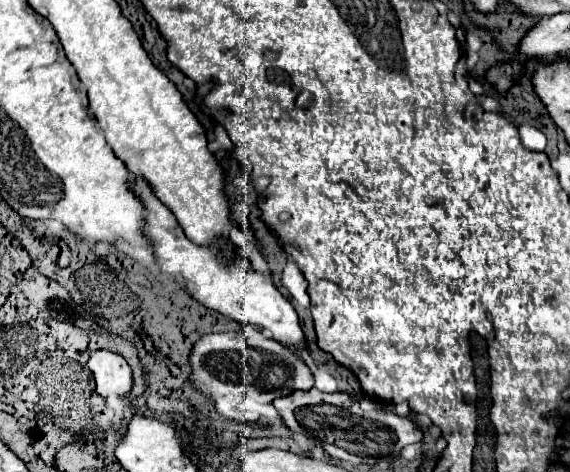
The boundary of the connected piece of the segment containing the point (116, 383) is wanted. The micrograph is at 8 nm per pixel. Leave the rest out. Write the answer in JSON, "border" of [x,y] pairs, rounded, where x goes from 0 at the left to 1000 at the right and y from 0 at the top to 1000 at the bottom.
{"border":[[[170,742],[160,750],[153,775],[163,788],[167,826],[174,839],[226,843],[233,822],[233,788],[216,754],[191,742]]]}

